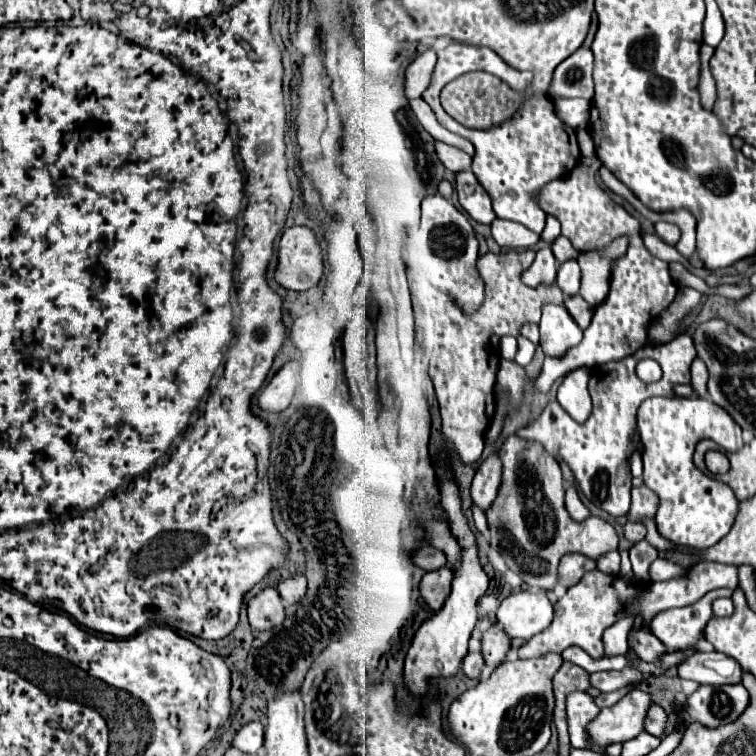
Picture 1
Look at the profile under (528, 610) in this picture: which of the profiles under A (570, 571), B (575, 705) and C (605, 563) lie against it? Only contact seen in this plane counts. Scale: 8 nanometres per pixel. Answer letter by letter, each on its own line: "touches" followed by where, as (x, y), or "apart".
A: apart
B: apart
C: apart

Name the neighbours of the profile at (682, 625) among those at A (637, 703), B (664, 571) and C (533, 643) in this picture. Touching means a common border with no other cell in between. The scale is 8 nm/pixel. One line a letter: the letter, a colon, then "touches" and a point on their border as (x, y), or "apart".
A: apart
B: apart
C: touches (680, 606)

